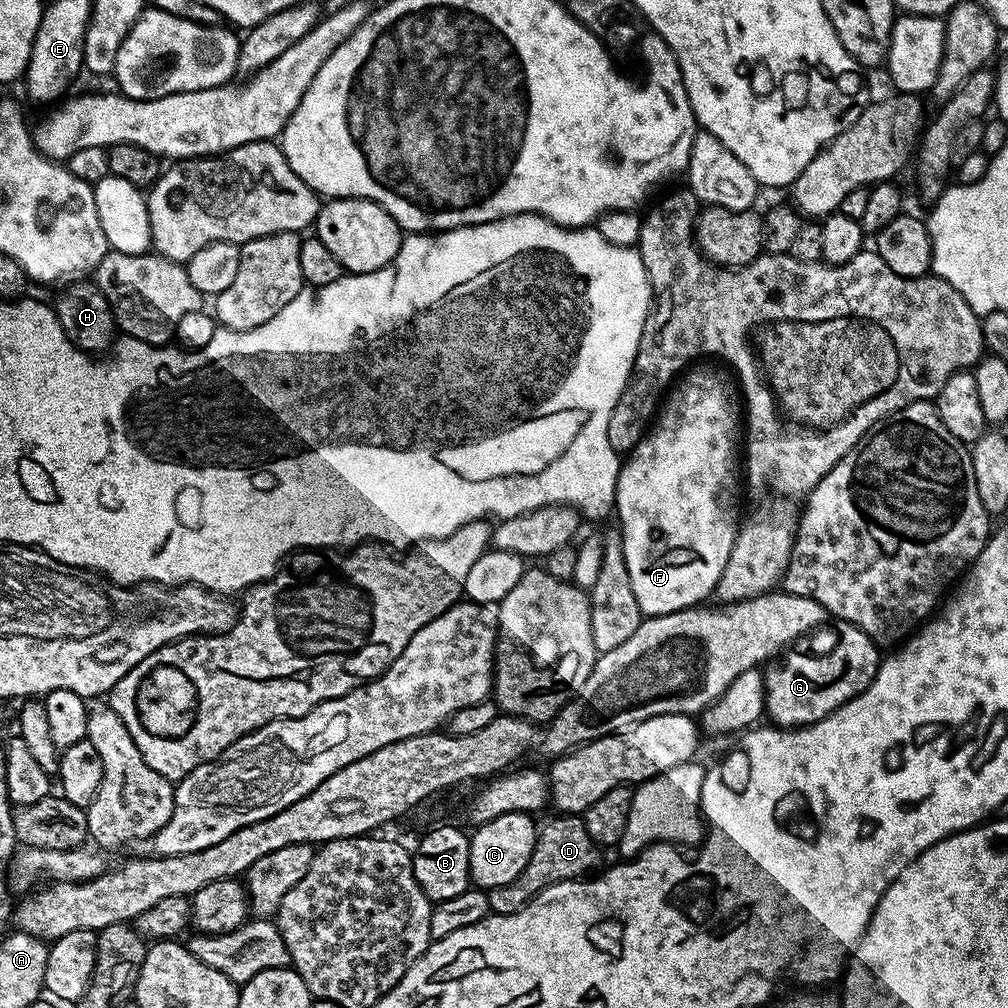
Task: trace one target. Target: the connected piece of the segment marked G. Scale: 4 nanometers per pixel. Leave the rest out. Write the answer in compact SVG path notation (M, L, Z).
M845 623L843 625L844 628L840 632L840 637L836 640L836 645L833 646L829 652L824 652L821 656L811 656L808 652L792 652L796 650L788 650L783 653L782 659L784 661L781 664L776 664L777 662L772 662L767 665L763 669L764 673L764 710L769 720L773 725L779 726L780 728L802 728L806 724L813 724L814 722L818 722L822 718L826 718L831 714L834 710L838 710L845 704L846 702L850 702L855 696L859 696L860 693L865 692L868 688L868 683L876 677L876 671L880 668L880 662L882 659L881 649L876 645L873 640L868 637L867 634L862 631L860 628L855 628L853 624Z

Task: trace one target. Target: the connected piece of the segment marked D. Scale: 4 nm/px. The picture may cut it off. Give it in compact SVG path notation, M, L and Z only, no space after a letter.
M556 814L553 817L545 828L543 825L537 831L534 850L530 854L530 862L526 862L526 870L522 870L522 874L518 874L514 882L506 882L506 886L487 889L491 915L514 914L522 910L525 904L529 904L544 888L563 880L587 877L601 867L601 845L590 838L583 819L576 814Z

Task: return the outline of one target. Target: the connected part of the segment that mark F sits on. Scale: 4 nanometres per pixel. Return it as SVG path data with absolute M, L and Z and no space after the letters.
M720 367L721 369L695 368L685 371L675 381L674 387L667 393L650 431L641 436L636 449L621 463L620 477L616 480L614 512L615 515L620 515L620 520L624 523L622 535L626 554L626 570L630 570L630 586L634 586L634 598L638 598L638 606L645 617L665 616L671 612L680 612L683 608L697 607L701 602L707 601L704 599L707 596L711 597L716 591L716 584L722 578L724 567L730 558L730 550L736 541L738 531L736 519L740 516L740 488L736 485L736 468L732 465L732 444L738 443L739 440L741 443L742 440L742 396L737 385L733 383L729 373L723 367Z

